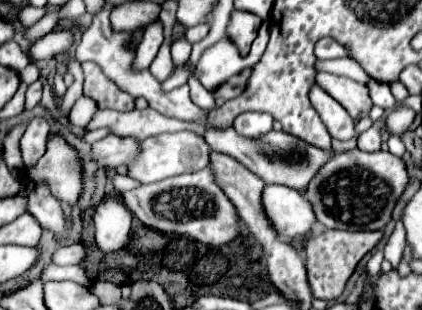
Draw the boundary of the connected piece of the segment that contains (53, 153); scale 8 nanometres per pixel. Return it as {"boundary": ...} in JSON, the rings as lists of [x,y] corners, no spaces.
{"boundary":[[[61,134],[49,136],[45,154],[25,176],[33,184],[47,184],[51,194],[69,206],[75,206],[83,194],[83,162]]]}

